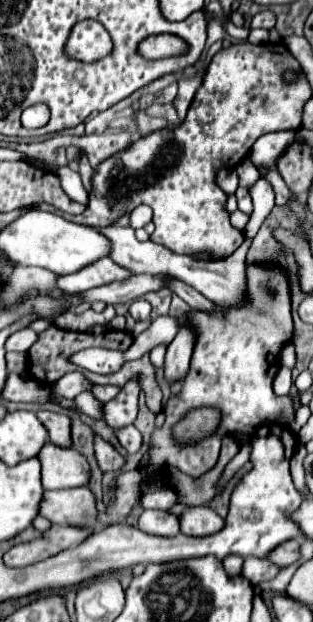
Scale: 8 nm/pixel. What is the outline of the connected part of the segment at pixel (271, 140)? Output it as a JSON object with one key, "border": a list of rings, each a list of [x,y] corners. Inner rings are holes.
{"border":[[[277,131],[277,133],[267,133],[263,137],[259,137],[249,153],[249,159],[253,161],[253,165],[257,165],[259,169],[265,169],[265,179],[273,185],[275,195],[277,195],[277,205],[285,205],[291,197],[291,191],[287,189],[287,183],[283,181],[283,177],[279,175],[277,169],[277,159],[283,155],[283,151],[287,149],[287,145],[291,145],[295,141],[295,131]]]}

